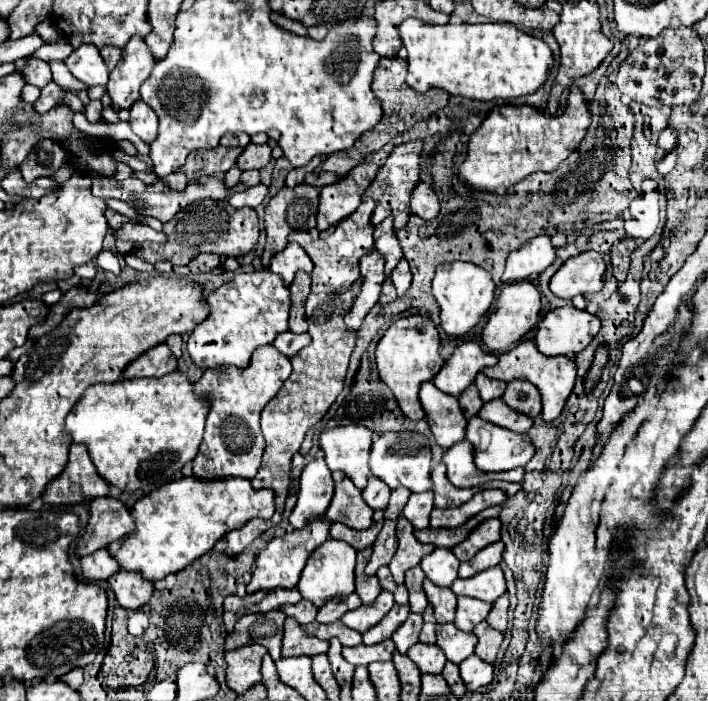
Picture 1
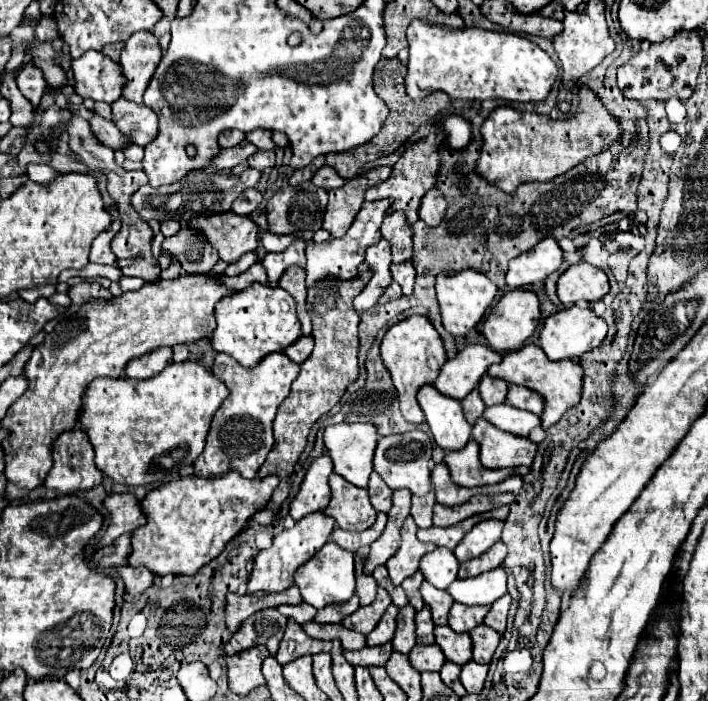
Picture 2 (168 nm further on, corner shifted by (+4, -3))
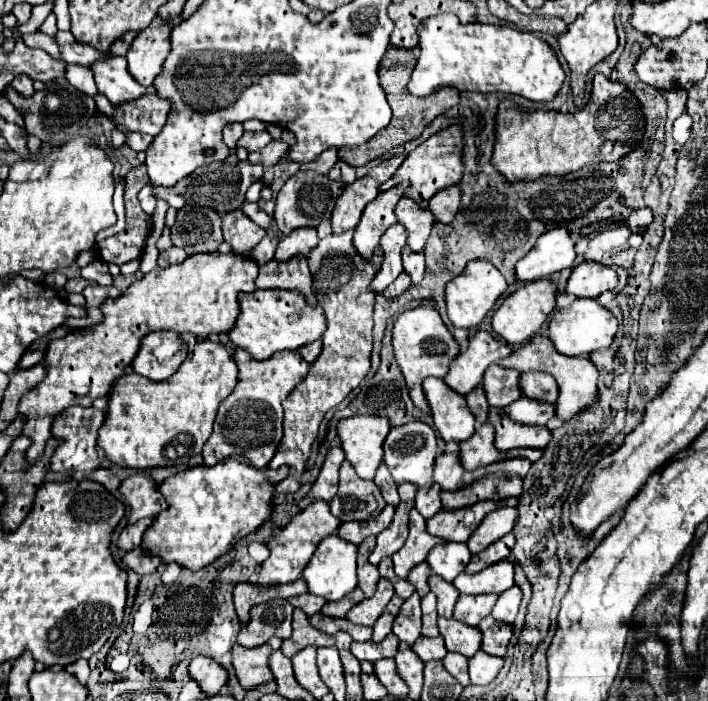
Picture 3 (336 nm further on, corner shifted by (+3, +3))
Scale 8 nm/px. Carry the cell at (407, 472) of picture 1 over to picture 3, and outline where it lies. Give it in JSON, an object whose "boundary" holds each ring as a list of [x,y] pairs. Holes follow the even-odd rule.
{"boundary":[[[422,421],[406,423],[400,427],[392,427],[384,441],[384,463],[388,465],[392,477],[396,479],[398,485],[402,483],[414,483],[418,487],[430,487],[432,481],[432,469],[434,469],[434,459],[436,459],[436,431]]]}

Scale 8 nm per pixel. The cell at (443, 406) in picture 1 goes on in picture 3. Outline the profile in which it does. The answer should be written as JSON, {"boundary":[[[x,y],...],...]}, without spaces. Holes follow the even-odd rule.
{"boundary":[[[438,377],[424,379],[424,393],[432,409],[434,425],[444,441],[460,443],[474,435],[476,419],[468,409],[464,395],[446,387],[446,383]]]}

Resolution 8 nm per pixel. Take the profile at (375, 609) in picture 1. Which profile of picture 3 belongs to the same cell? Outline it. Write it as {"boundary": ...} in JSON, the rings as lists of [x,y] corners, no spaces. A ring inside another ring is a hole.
{"boundary":[[[382,577],[380,583],[378,583],[378,589],[374,593],[374,597],[364,599],[358,605],[354,605],[354,609],[348,611],[348,617],[346,619],[350,619],[354,625],[368,625],[368,627],[372,627],[374,621],[382,615],[384,607],[392,599],[392,595],[394,595],[392,583]]]}

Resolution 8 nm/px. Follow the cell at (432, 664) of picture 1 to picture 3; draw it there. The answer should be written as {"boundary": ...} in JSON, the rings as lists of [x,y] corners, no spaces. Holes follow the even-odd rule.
{"boundary":[[[418,637],[418,641],[412,645],[414,653],[426,663],[426,661],[432,661],[432,659],[444,659],[446,657],[446,647],[442,643],[442,637]]]}

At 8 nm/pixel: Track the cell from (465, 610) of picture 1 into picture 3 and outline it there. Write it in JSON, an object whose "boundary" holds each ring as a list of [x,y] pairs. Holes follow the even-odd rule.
{"boundary":[[[460,595],[456,609],[454,609],[454,619],[476,627],[486,615],[490,615],[498,595]]]}

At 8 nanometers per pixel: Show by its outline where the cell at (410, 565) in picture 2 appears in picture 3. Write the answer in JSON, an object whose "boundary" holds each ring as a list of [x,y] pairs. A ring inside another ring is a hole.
{"boundary":[[[412,509],[410,511],[410,535],[408,535],[408,541],[398,553],[392,555],[396,575],[406,579],[410,569],[416,567],[418,563],[422,563],[426,559],[426,555],[430,553],[430,549],[434,545],[438,545],[438,543],[444,543],[444,541],[430,535],[426,531],[426,519],[416,509]]]}

